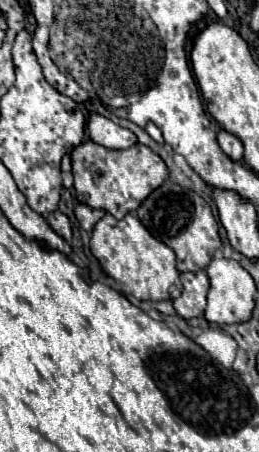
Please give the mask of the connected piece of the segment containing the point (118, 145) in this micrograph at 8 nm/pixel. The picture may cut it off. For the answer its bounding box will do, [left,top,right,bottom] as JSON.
[87,115,137,149]

